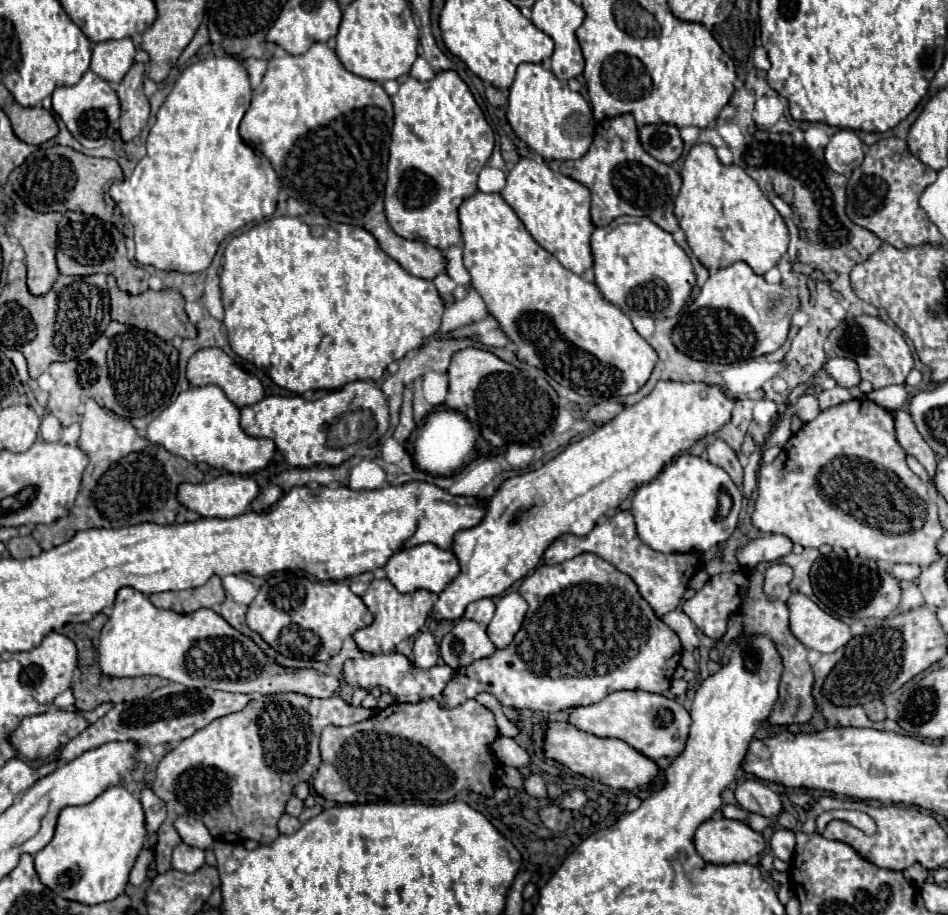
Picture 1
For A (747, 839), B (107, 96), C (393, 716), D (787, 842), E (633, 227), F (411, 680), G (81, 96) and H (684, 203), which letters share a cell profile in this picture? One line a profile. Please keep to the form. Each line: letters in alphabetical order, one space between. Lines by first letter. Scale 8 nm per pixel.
A
B G
C
D
E
F
H

